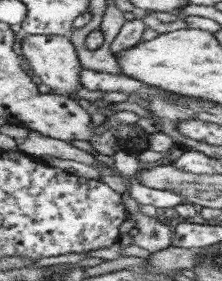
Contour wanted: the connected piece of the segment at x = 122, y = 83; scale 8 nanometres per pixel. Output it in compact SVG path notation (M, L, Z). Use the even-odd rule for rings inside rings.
M84 68L82 74L82 85L90 90L114 91L114 92L128 92L133 98L133 93L140 88L146 88L146 84L142 81L129 77L124 74L108 74L108 72L98 72L98 70L88 70Z

